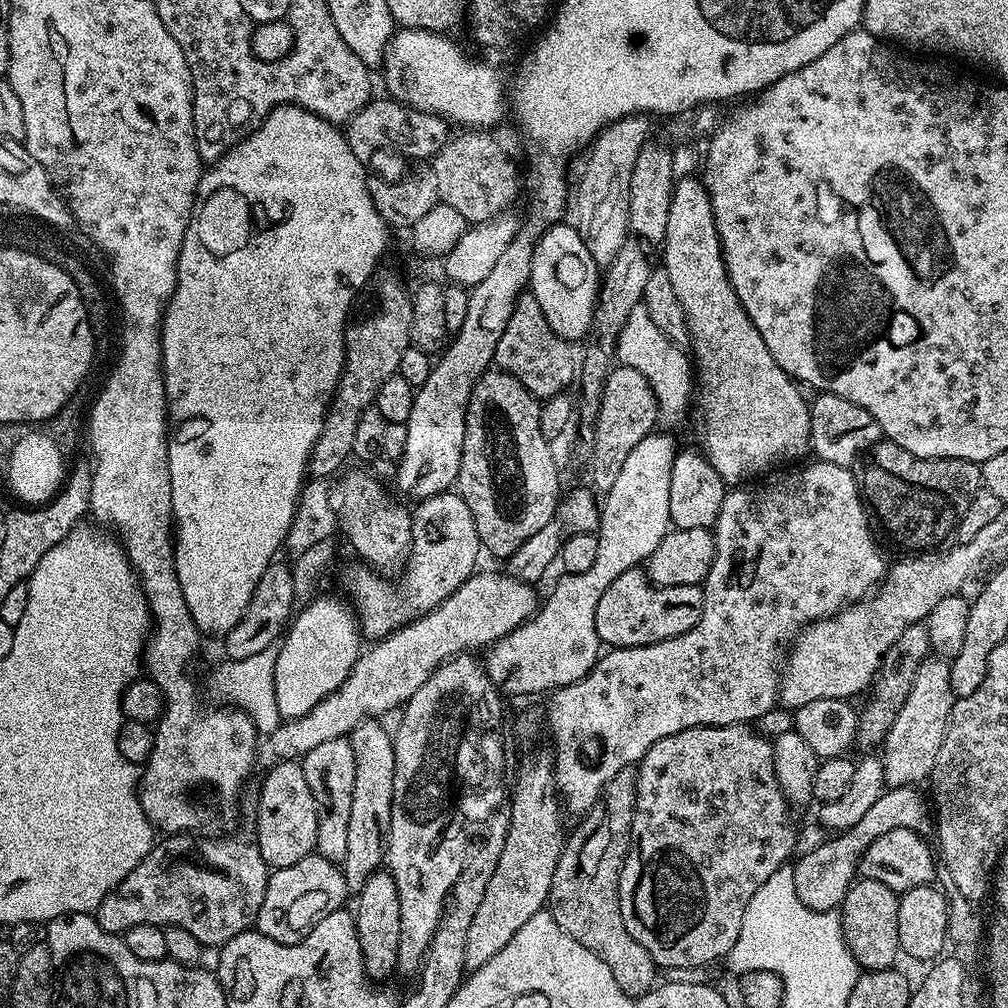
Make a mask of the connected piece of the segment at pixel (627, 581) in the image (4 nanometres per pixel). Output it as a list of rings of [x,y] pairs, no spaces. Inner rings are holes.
[[[640,568],[618,574],[610,586],[598,598],[596,629],[601,645],[609,649],[633,648],[645,644],[657,644],[675,636],[686,634],[702,618],[704,590],[699,584],[690,586],[662,586],[653,584],[647,571]]]

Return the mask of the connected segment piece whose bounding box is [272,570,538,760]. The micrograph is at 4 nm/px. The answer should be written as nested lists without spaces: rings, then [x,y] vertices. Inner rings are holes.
[[[477,571],[466,582],[462,582],[462,586],[458,586],[458,590],[454,590],[454,594],[450,594],[450,598],[443,600],[437,608],[430,610],[425,616],[416,617],[415,620],[391,632],[389,636],[377,639],[373,643],[376,644],[373,648],[365,647],[360,657],[356,659],[354,670],[350,670],[346,682],[342,682],[342,686],[338,686],[334,694],[318,702],[314,710],[302,714],[296,720],[280,722],[272,732],[272,748],[277,752],[277,757],[280,760],[303,758],[310,750],[314,750],[314,746],[322,746],[322,742],[351,737],[352,731],[363,720],[383,717],[383,712],[392,712],[396,707],[397,711],[407,704],[414,690],[418,690],[418,686],[422,686],[422,682],[426,682],[426,678],[430,678],[434,670],[438,670],[438,666],[442,666],[454,656],[476,650],[472,648],[483,649],[498,638],[510,634],[517,626],[529,619],[538,608],[536,590],[533,585],[524,584],[507,574],[499,576],[496,572]]]

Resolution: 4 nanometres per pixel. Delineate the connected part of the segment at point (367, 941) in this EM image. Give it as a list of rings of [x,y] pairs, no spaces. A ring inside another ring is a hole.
[[[387,870],[376,872],[358,889],[356,908],[356,933],[358,944],[362,946],[362,958],[366,974],[373,982],[384,982],[391,972],[397,971],[398,938],[402,934],[402,914],[398,900],[398,886],[394,884],[392,873]]]

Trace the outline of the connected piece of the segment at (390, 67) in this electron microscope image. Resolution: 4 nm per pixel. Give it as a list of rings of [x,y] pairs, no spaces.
[[[405,28],[397,31],[388,48],[384,51],[384,84],[388,87],[387,95],[393,100],[419,112],[428,112],[432,116],[440,116],[449,125],[464,124],[468,130],[492,130],[506,112],[506,76],[492,64],[484,60],[471,60],[456,44],[448,41],[447,35],[428,32],[424,28]]]

